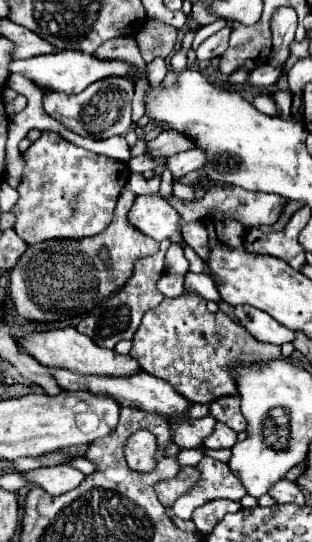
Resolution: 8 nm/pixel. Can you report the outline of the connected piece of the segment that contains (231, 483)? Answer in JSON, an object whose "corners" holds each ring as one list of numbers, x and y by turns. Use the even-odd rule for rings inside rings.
{"corners":[[202,458,196,464,196,468,200,472,200,480,196,482,194,488,190,488,184,496,180,496,178,502,172,506,176,516,190,520,192,510,210,500,216,500,216,498,242,500,248,494,242,482,230,472,230,468,224,462]]}

